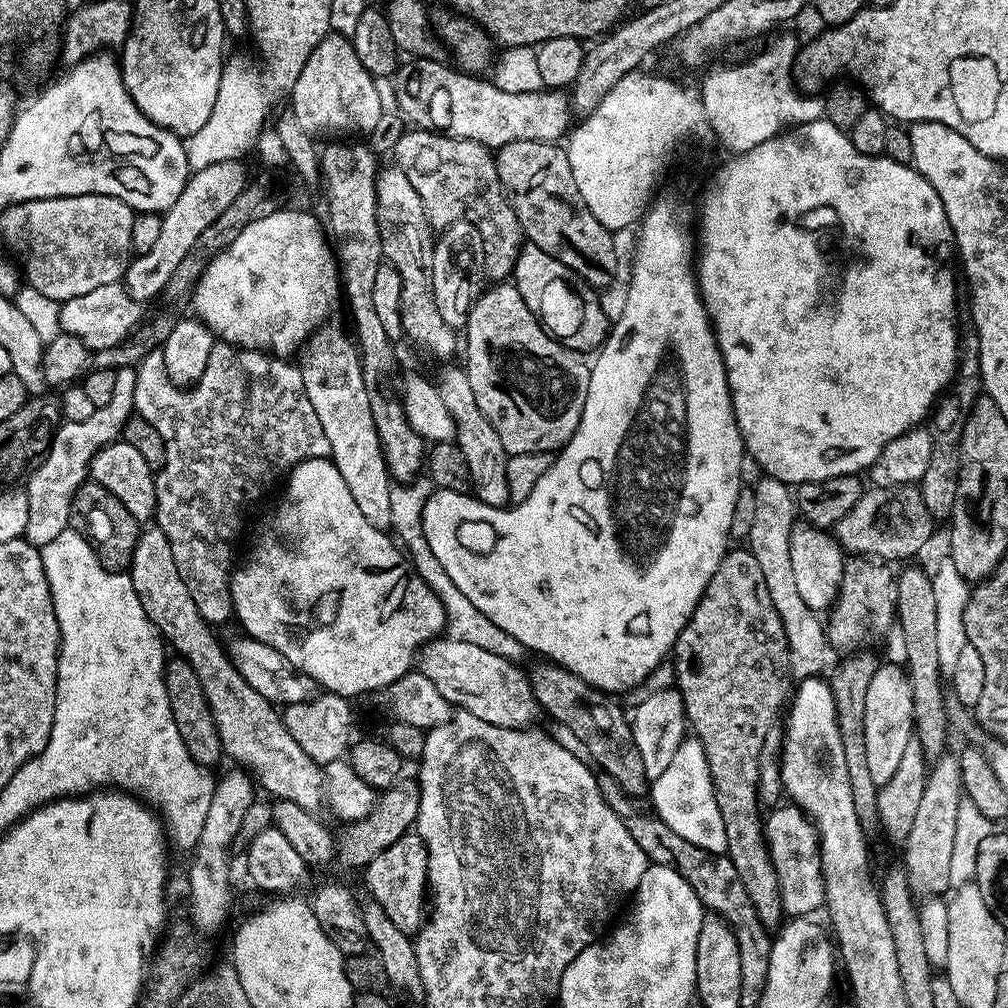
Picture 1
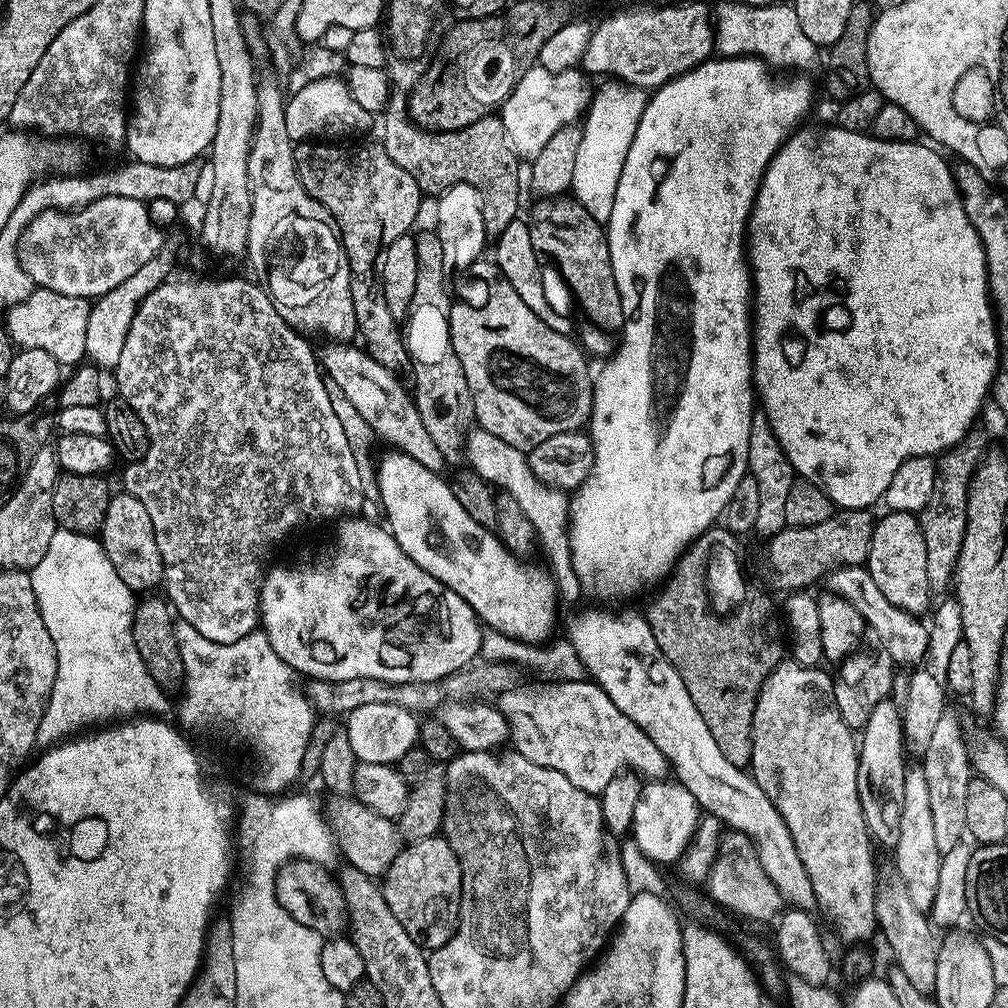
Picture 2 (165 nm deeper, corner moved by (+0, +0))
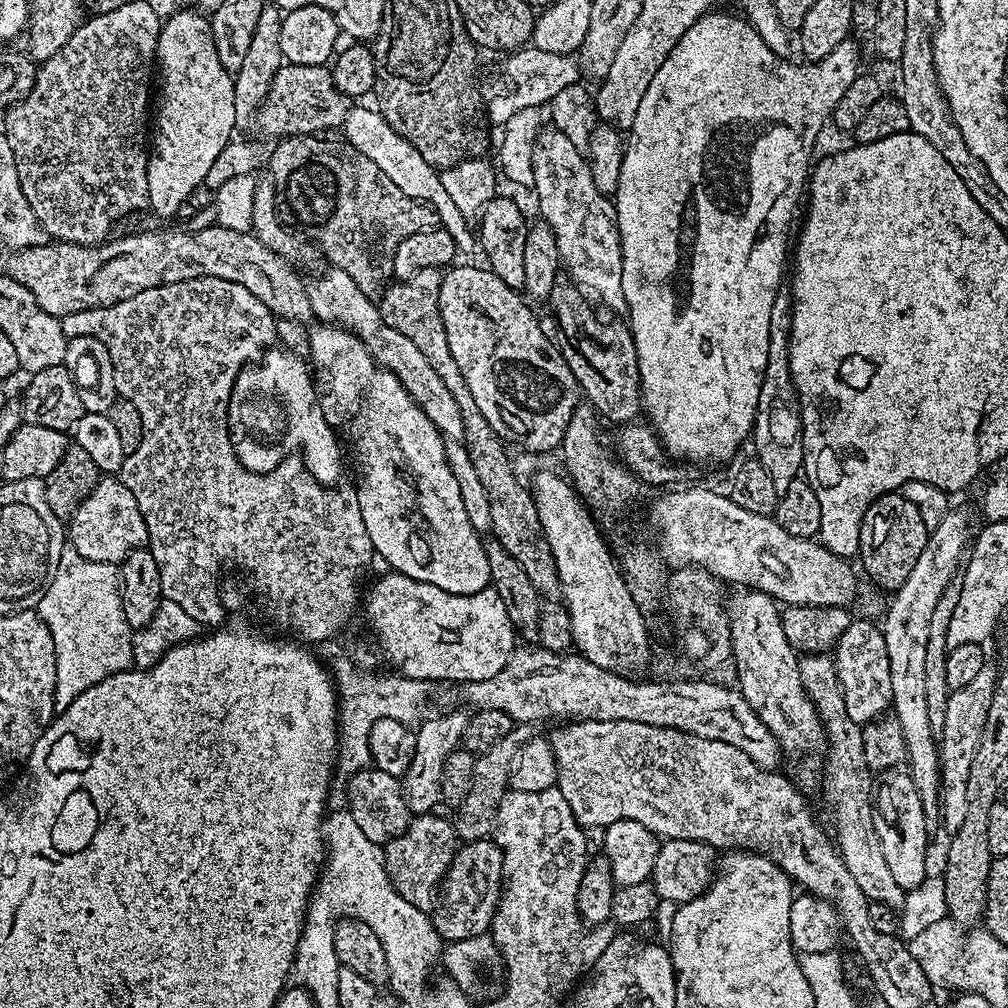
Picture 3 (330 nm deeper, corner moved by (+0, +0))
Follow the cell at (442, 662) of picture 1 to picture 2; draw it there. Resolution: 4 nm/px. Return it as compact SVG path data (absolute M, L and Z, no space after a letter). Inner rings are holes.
M591 679L542 684L541 688L510 688L498 698L499 710L509 722L510 738L516 742L519 755L566 774L578 790L593 794L604 793L606 786L625 770L641 772L636 774L648 776L644 778L649 781L669 775L670 763L662 750Z

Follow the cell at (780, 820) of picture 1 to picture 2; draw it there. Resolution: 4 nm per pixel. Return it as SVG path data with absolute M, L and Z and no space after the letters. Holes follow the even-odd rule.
M728 830L723 833L716 861L706 881L706 888L713 904L723 911L725 908L726 911L733 912L736 916L745 916L748 920L775 921L786 904L778 886L774 886L766 870L762 870L762 862L756 857L751 838L741 832Z

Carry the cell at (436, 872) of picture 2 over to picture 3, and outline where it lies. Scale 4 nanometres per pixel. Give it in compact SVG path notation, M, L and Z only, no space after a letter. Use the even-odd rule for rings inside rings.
M491 839L461 843L457 847L452 865L444 876L438 903L430 916L444 942L482 936L491 929L503 871L504 853Z

